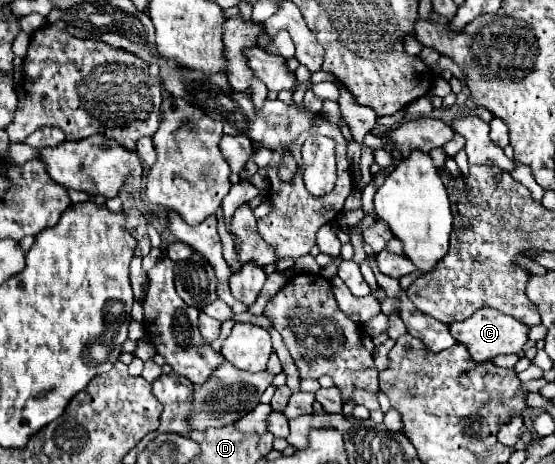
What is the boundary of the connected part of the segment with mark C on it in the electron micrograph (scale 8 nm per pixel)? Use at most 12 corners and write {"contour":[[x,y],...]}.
{"contour":[[492,307],[450,333],[476,363],[516,355],[528,327]]}

